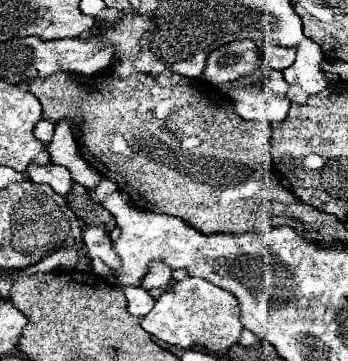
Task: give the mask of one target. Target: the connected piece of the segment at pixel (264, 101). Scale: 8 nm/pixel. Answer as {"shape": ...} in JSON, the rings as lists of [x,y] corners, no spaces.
{"shape":[[[251,85],[235,91],[233,103],[237,115],[255,121],[283,121],[291,107],[291,101],[285,95],[275,95],[271,89],[257,89]]]}

